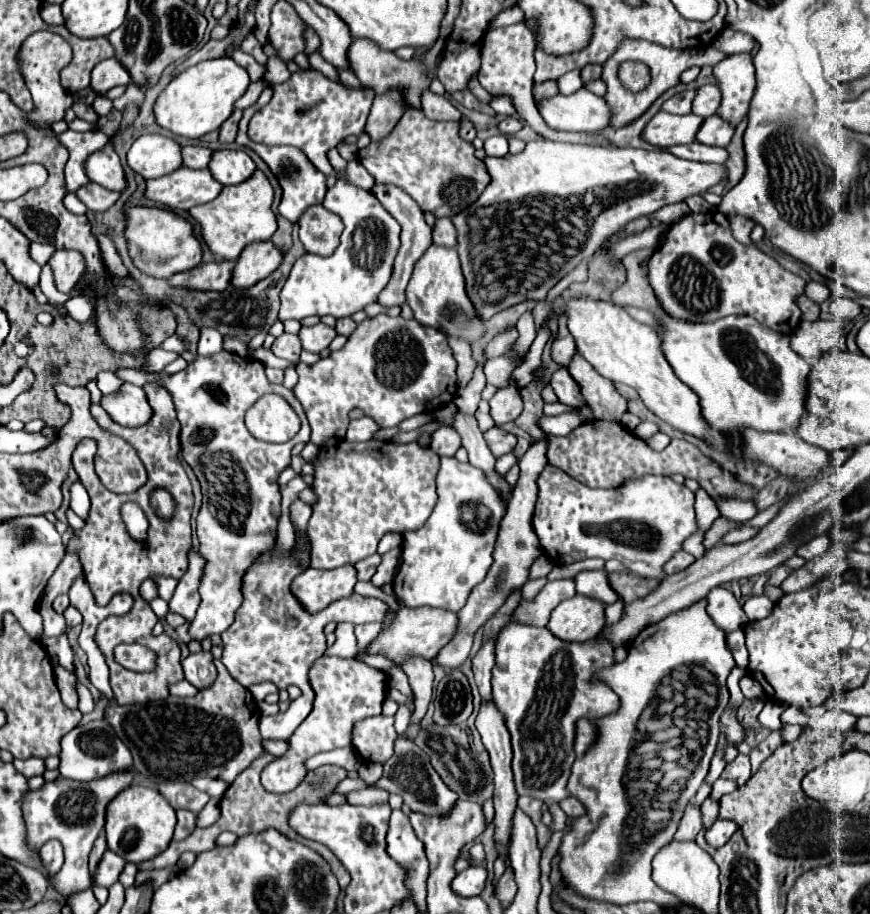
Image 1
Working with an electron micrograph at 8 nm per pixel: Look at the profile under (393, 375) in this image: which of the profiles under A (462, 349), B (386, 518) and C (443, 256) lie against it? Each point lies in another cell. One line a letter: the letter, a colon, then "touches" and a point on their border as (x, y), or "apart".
A: touches (453, 357)
B: touches (332, 445)
C: touches (428, 325)

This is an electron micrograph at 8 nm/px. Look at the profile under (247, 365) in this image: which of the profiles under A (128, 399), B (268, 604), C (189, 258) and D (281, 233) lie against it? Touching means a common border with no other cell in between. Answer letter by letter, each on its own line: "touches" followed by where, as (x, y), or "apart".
A: touches (133, 383)
B: touches (240, 587)
C: apart
D: apart

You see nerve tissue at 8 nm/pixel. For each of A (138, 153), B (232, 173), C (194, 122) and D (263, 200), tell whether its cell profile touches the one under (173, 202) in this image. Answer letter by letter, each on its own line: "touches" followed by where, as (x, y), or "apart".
A: touches (164, 174)
B: touches (213, 177)
C: apart
D: touches (208, 202)

